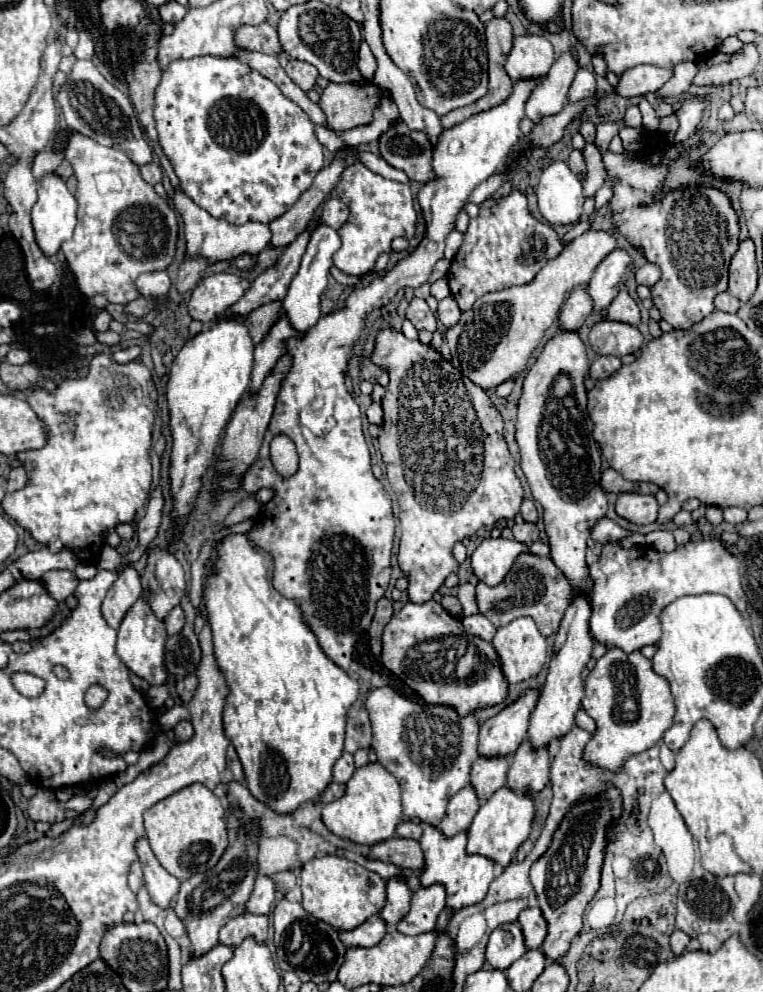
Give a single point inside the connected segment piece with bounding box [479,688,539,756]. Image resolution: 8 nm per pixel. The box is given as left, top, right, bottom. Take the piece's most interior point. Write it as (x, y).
(502, 734)

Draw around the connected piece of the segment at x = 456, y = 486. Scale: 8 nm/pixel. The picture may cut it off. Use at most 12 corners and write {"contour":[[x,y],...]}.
{"contour":[[393,328],[377,440],[401,508],[409,600],[451,546],[515,518],[503,418],[437,350]]}

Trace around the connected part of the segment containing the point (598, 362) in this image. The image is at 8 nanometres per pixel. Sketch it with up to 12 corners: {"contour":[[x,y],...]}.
{"contour":[[597,356],[591,378],[603,380],[621,368],[617,356]]}

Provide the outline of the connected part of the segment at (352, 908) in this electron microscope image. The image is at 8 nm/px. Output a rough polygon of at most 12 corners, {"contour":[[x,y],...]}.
{"contour":[[333,854],[303,864],[303,908],[353,930],[385,906],[385,880]]}

